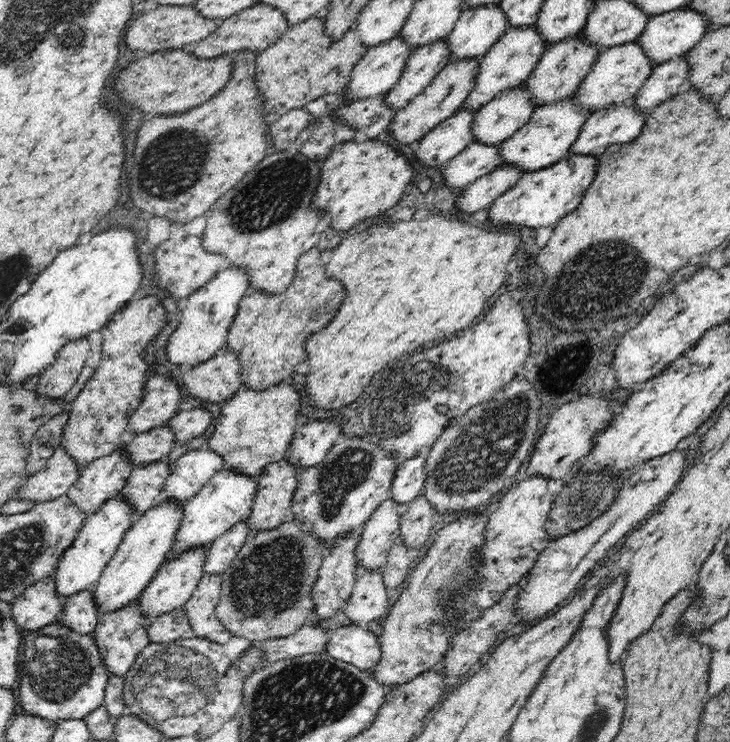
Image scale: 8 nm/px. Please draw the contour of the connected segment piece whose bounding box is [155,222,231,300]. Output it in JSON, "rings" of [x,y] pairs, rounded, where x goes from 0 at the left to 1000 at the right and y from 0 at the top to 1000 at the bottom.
{"rings":[[[238,299],[230,323],[214,332],[214,375],[212,379],[222,388],[230,391],[236,399],[251,403],[260,399],[268,388],[286,380],[296,367],[307,364],[316,354],[307,342],[284,340],[277,327],[277,317],[259,315],[248,307],[249,302]]]}

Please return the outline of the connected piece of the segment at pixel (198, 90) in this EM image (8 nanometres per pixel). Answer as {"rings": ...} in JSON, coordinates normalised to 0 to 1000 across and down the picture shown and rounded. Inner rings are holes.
{"rings":[[[259,62],[222,66],[192,78],[167,93],[159,120],[167,137],[186,143],[205,156],[240,155],[282,137],[310,119],[321,100],[322,74],[307,71],[293,78],[275,78]]]}

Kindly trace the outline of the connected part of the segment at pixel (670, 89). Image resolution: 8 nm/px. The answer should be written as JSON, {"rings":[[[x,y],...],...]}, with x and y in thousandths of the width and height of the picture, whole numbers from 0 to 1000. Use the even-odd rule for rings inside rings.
{"rings":[[[941,73],[901,86],[890,105],[874,121],[874,127],[867,131],[867,140],[882,151],[892,151],[941,116],[948,100],[945,94],[948,90]]]}

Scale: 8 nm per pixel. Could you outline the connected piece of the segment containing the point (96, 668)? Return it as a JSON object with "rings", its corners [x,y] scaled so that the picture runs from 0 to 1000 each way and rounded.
{"rings":[[[82,837],[29,853],[33,885],[27,896],[27,946],[36,962],[75,972],[110,970],[142,950],[142,933],[156,908],[142,896],[127,853],[104,852]]]}

